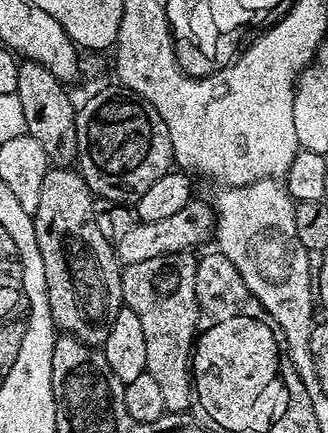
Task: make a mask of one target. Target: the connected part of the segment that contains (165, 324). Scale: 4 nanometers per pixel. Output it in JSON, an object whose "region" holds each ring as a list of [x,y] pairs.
{"region":[[[173,251],[170,255],[161,255],[160,257],[148,257],[146,261],[136,261],[134,265],[122,267],[122,301],[125,306],[140,317],[140,325],[144,328],[144,345],[148,345],[148,357],[146,358],[146,374],[160,385],[160,393],[164,396],[164,405],[166,411],[170,413],[189,412],[192,407],[192,352],[198,334],[198,298],[196,297],[196,269],[198,268],[198,259],[190,251]]]}

